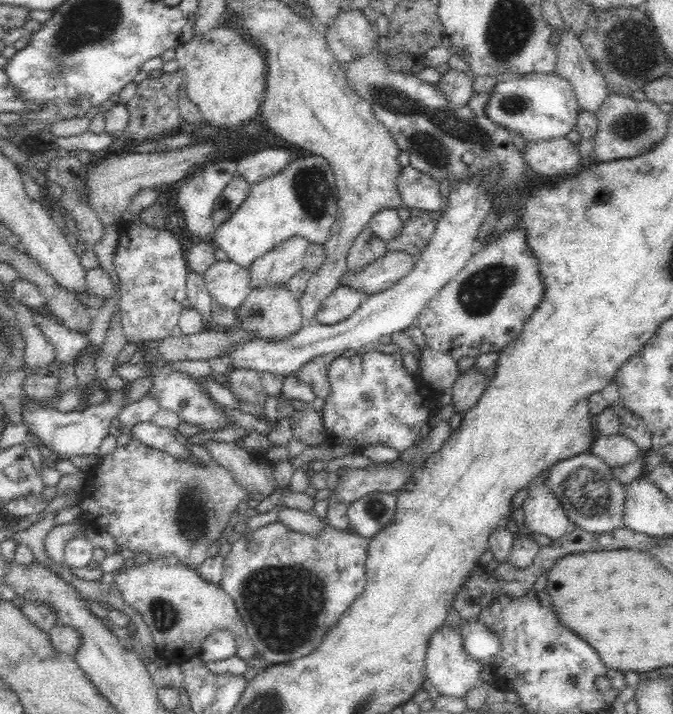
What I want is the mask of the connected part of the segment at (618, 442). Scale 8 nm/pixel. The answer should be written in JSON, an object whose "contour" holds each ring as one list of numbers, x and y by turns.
{"contour":[[620,433,600,435,592,440,588,452,595,454,612,468,634,462,641,455,641,448]]}

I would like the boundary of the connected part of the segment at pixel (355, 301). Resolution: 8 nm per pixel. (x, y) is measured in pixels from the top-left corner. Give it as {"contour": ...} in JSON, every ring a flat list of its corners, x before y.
{"contour":[[340,285,322,302,314,319,320,324,336,324,356,312,363,300,361,292]]}

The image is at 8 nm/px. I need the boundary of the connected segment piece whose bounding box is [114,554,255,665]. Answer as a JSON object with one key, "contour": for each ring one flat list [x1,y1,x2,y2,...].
{"contour":[[174,554,162,556,139,566,123,567,115,576,114,585,124,602,140,614,152,633,160,658,169,664,181,665,196,656,202,642,212,630,228,630,236,641,236,657,251,658,255,646,246,632,232,597,221,585,200,577,198,568,184,565]]}

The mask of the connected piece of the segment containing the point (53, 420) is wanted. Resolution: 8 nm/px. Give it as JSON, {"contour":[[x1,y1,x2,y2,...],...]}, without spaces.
{"contour":[[127,384,124,390,118,392,114,390,108,391,107,399,97,406,90,406,82,412,68,412,64,414,58,412,55,408,40,408,36,405,23,404,23,421,24,426,28,427,30,433,38,436,45,444,53,450,60,458,68,459,74,456,88,456,89,454,97,454,100,443,109,435,109,430,113,419,118,418,120,410,124,410,123,403,130,385]]}

